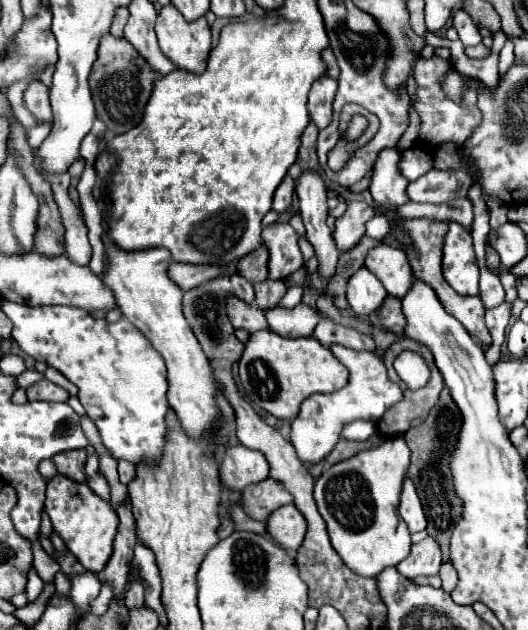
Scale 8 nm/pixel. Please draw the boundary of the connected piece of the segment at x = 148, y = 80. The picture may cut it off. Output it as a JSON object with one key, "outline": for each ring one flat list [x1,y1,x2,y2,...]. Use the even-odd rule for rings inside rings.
{"outline":[[106,36,100,40,98,58,90,72,90,88,92,88,92,100,96,106,98,118,106,124,108,136,124,134,128,128,134,128,140,124,144,116,144,106,150,98,152,84,154,84,156,72,150,70,150,66,140,58,140,54,122,38]]}

